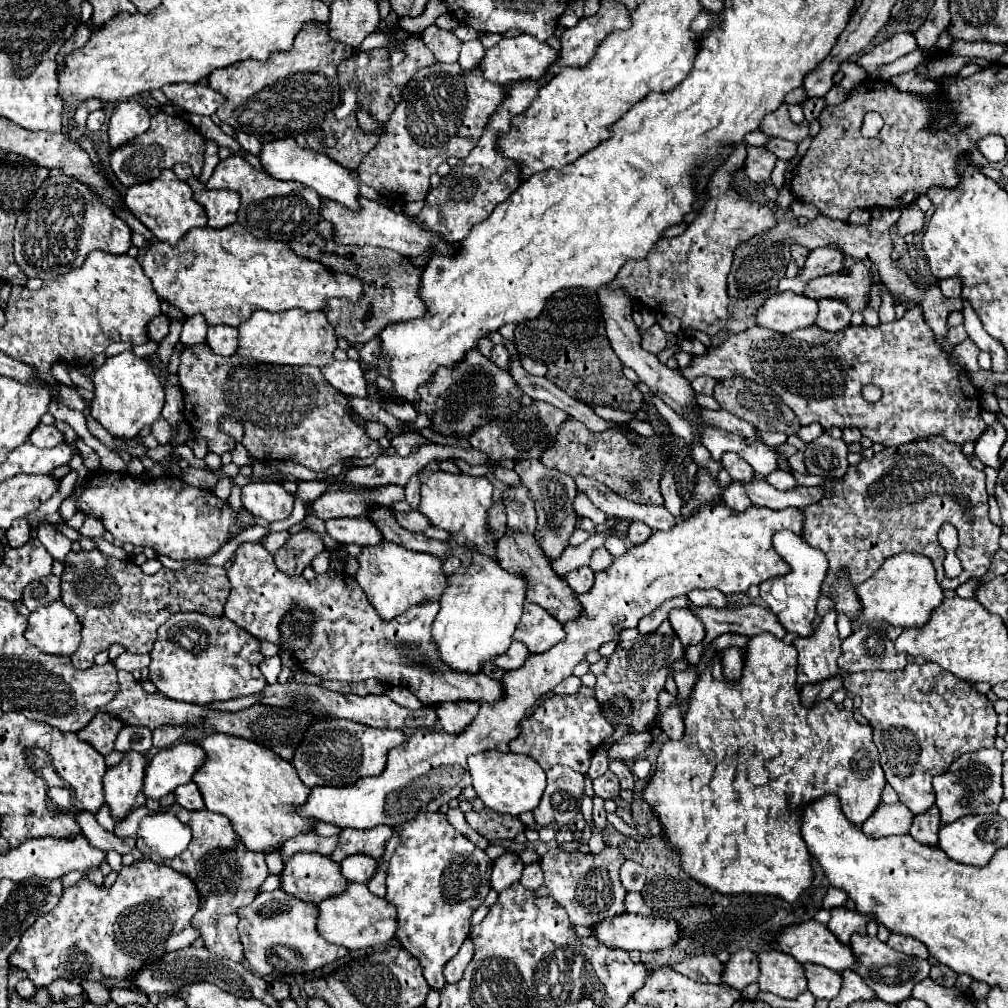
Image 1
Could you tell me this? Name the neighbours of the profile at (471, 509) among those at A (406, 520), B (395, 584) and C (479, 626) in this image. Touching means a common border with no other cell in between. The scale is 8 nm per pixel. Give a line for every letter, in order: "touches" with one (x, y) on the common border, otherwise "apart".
A: touches (426, 516)
B: apart
C: touches (483, 553)

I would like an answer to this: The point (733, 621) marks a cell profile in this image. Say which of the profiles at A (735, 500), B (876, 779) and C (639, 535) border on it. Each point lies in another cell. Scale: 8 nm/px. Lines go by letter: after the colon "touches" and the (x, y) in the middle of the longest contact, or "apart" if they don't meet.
A: apart
B: touches (769, 633)
C: apart

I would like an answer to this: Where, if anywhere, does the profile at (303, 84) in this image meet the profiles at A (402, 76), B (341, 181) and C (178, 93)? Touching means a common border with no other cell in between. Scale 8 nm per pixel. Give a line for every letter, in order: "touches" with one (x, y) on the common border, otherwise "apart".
A: touches (338, 84)
B: touches (278, 139)
C: touches (219, 93)

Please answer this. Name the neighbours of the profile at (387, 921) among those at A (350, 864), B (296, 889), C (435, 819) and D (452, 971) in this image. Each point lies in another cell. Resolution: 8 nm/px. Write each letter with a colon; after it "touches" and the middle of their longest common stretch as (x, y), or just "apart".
A: touches (357, 882)
B: touches (335, 894)
C: touches (395, 918)
D: apart

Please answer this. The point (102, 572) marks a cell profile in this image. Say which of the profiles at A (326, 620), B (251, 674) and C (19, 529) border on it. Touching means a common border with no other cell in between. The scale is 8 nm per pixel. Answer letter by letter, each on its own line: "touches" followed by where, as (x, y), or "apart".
A: touches (228, 593)
B: touches (177, 612)
C: apart

